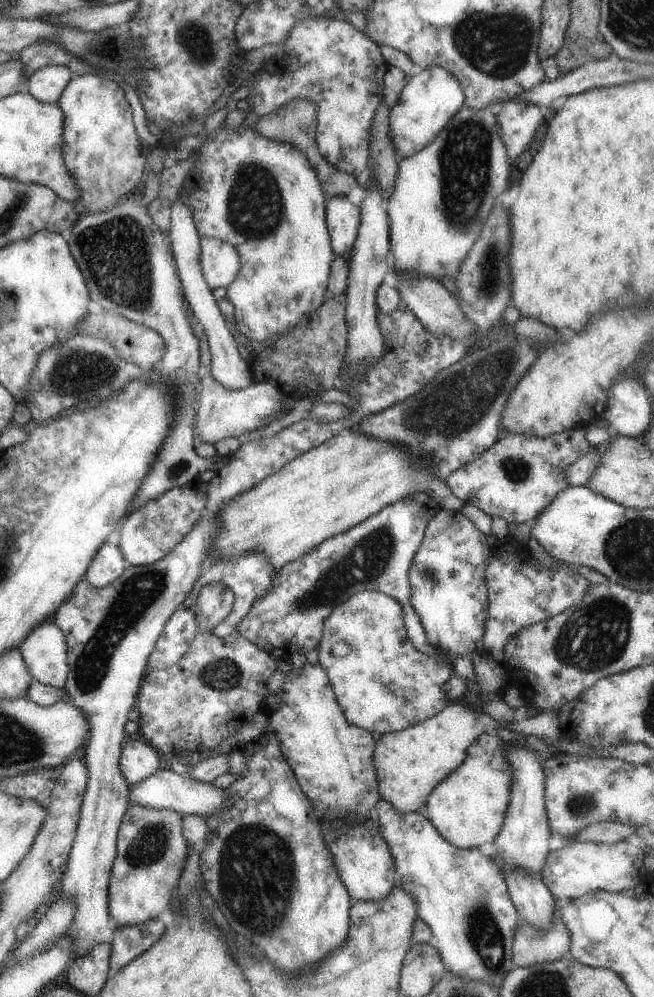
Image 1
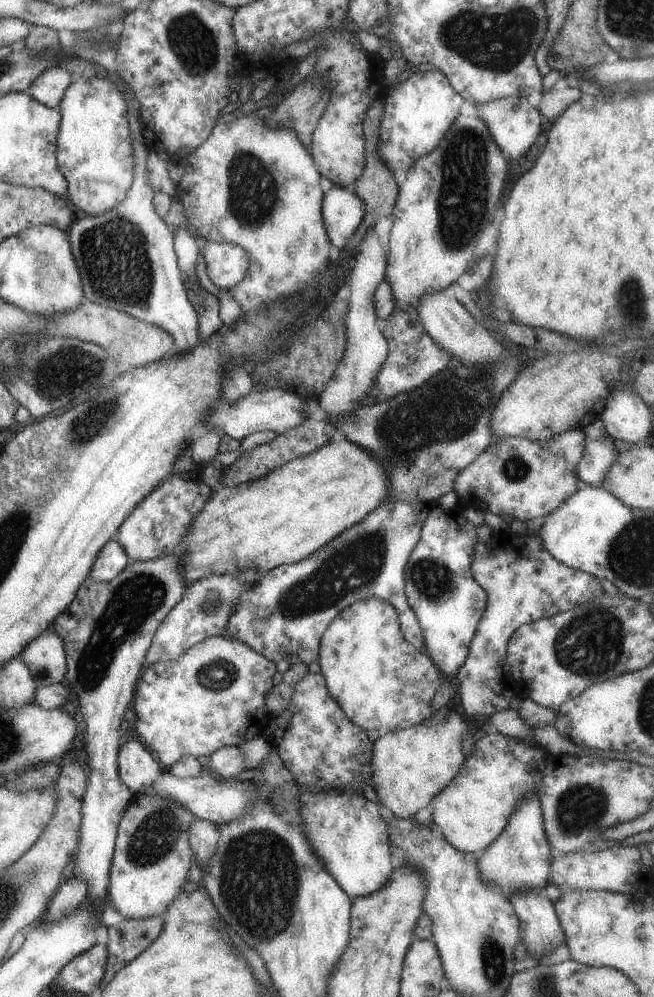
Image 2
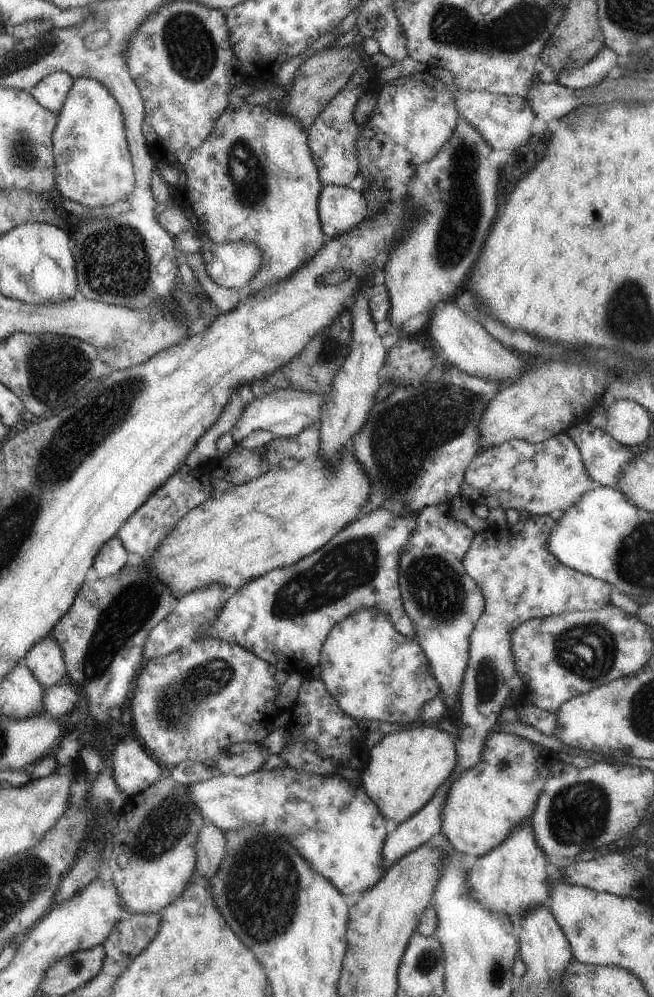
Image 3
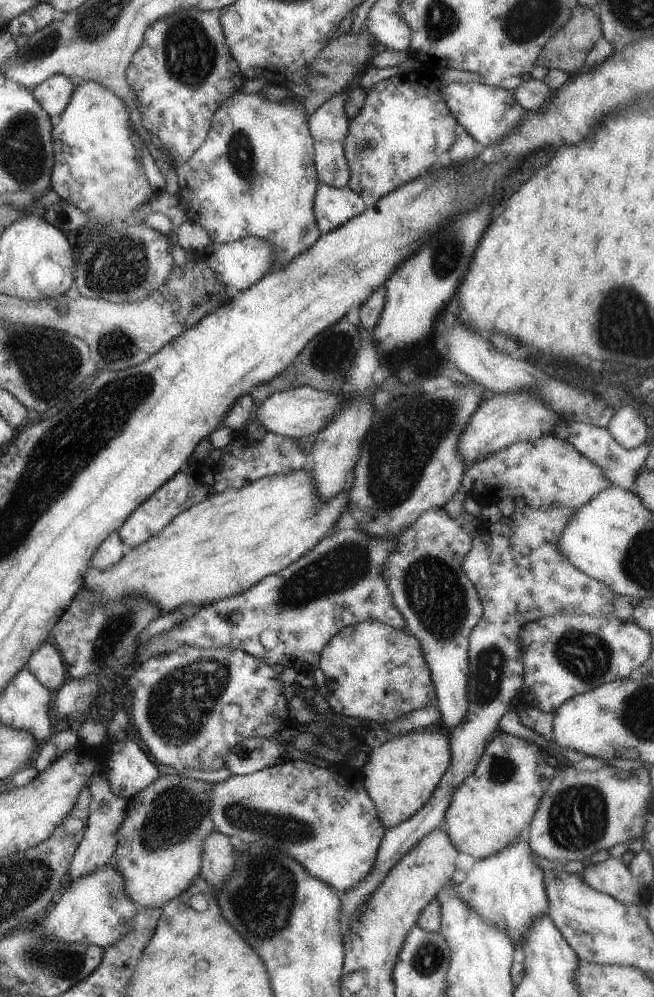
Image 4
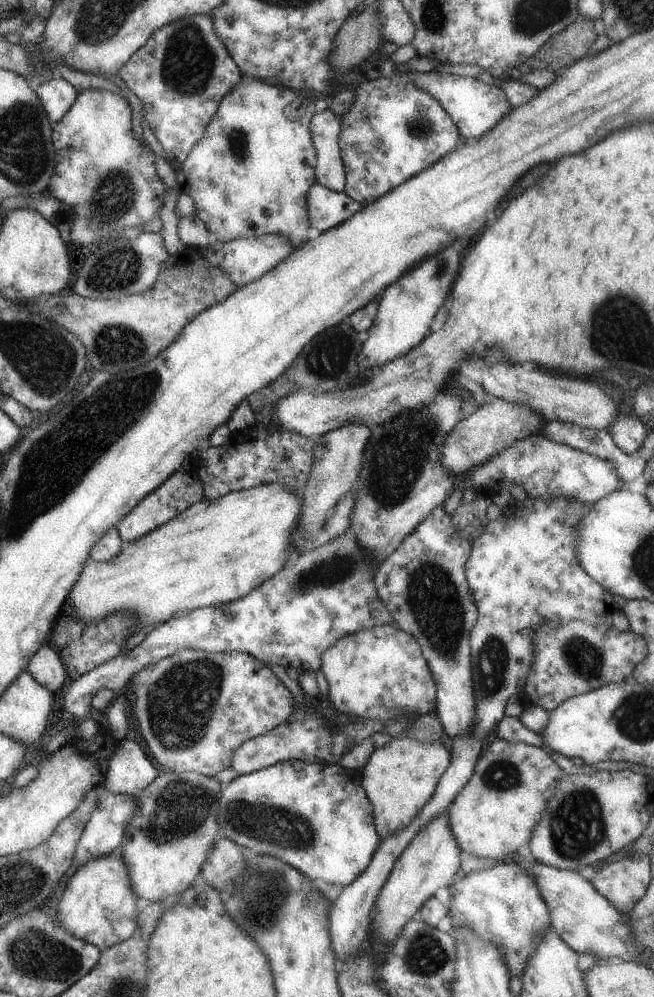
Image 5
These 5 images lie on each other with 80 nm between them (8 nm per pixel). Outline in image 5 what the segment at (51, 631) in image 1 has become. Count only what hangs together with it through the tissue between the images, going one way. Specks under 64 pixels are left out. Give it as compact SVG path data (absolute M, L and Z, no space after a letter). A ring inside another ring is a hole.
M49 643L42 645L30 657L24 672L48 692L59 690L63 680L68 681L61 659Z

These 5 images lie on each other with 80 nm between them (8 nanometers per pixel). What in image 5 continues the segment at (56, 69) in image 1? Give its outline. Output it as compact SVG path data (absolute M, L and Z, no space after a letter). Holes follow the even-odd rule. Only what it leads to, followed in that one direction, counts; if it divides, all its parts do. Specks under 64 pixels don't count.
M58 75L33 88L33 92L51 124L63 118L78 96L77 90Z

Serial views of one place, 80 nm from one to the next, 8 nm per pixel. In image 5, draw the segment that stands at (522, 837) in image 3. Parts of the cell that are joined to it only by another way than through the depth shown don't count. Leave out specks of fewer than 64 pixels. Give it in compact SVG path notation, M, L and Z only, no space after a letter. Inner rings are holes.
M507 854L506 858L495 861L495 864L469 872L459 882L449 885L446 916L451 926L466 925L478 938L493 942L501 952L501 960L509 977L520 977L537 946L535 942L539 940L539 934L550 928L550 920L545 902L535 886L535 878L511 861L514 855Z

